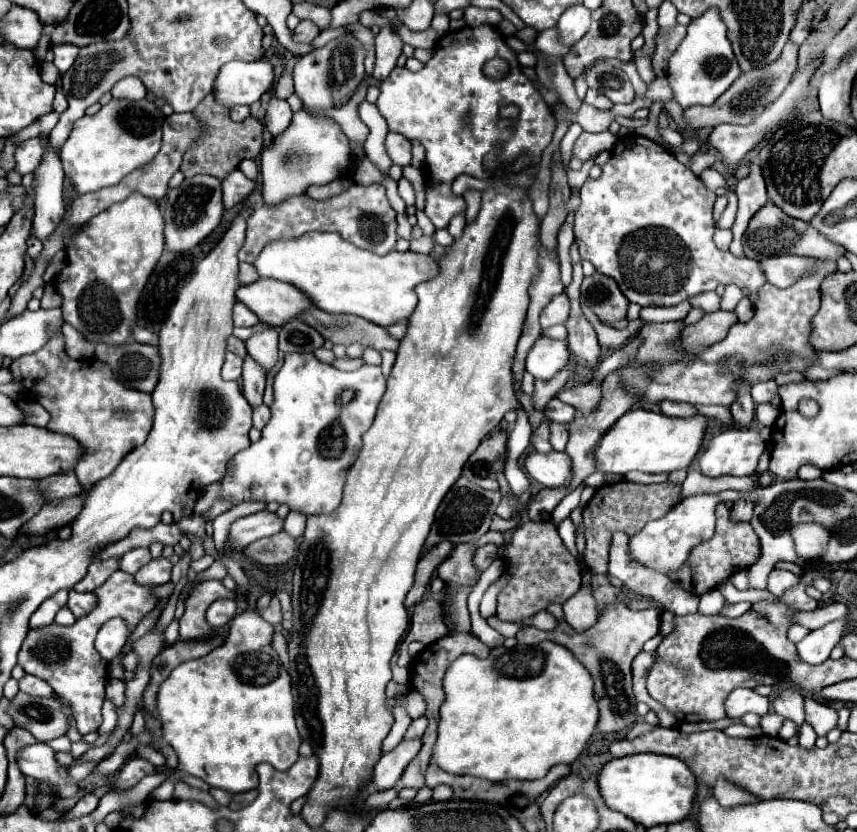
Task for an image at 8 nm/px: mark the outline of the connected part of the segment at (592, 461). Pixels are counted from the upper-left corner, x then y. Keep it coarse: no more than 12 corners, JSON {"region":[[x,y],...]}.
{"region":[[617,371],[603,381],[595,411],[569,423],[567,455],[573,479],[545,487],[545,511],[597,471],[595,447],[633,403]]}

